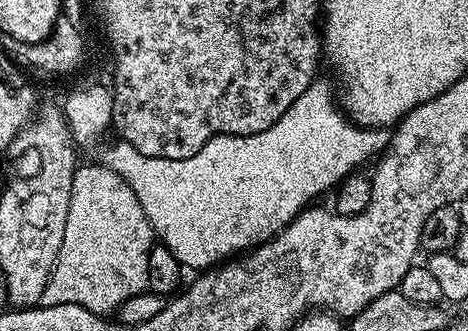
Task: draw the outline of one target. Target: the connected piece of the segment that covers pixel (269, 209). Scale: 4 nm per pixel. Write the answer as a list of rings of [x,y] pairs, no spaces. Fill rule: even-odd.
[[[315,81],[310,84],[307,91],[300,93],[300,97],[296,97],[296,101],[292,101],[288,113],[284,113],[284,117],[280,117],[280,121],[276,121],[268,129],[264,129],[255,135],[218,135],[215,139],[209,139],[195,155],[187,159],[148,157],[144,153],[129,147],[127,143],[118,141],[115,142],[115,147],[107,149],[106,159],[104,159],[105,166],[114,170],[132,189],[132,193],[136,193],[136,201],[140,201],[140,209],[144,209],[144,213],[152,225],[155,236],[160,240],[161,246],[168,248],[172,253],[172,257],[176,257],[176,261],[181,263],[183,268],[213,268],[231,257],[237,256],[239,253],[249,252],[257,247],[259,243],[267,243],[269,239],[279,235],[300,212],[307,210],[310,204],[318,200],[316,198],[324,194],[325,191],[328,193],[337,188],[338,184],[346,176],[361,168],[358,167],[361,163],[368,162],[370,158],[373,160],[375,157],[381,156],[382,152],[389,148],[391,132],[380,127],[360,127],[357,123],[350,122],[349,118],[336,106],[336,91],[333,86],[331,87],[326,83],[321,83],[321,81]]]

